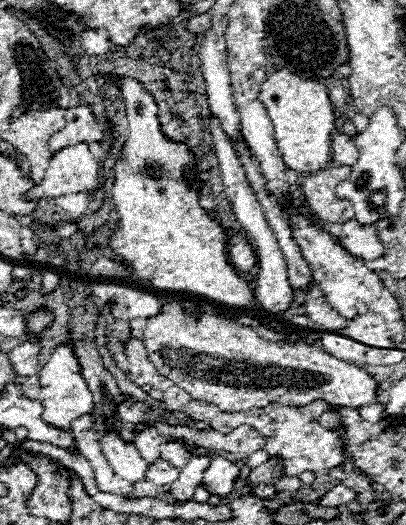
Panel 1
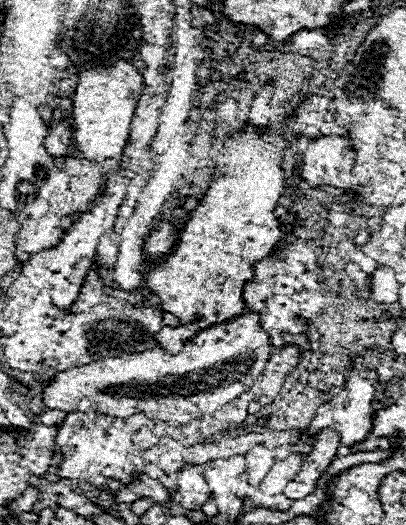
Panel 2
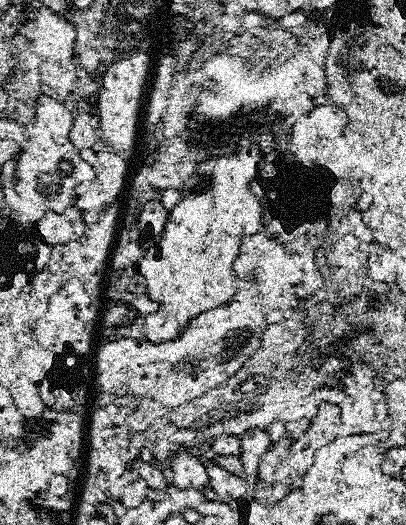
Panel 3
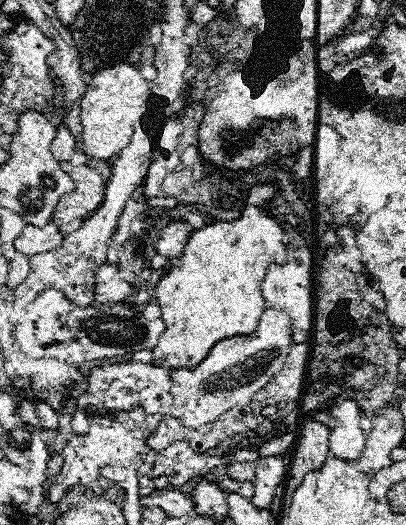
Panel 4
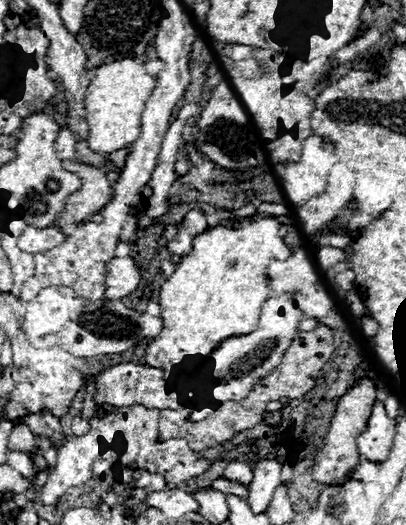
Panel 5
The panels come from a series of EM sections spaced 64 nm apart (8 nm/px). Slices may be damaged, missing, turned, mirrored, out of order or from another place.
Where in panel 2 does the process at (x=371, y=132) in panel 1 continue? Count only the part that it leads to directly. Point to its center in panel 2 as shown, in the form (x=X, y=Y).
(x=27, y=161)

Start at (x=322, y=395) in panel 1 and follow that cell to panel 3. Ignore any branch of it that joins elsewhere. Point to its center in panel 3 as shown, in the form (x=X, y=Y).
(x=215, y=346)

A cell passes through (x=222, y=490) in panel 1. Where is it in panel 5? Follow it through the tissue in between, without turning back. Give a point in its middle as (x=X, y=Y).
(x=213, y=506)

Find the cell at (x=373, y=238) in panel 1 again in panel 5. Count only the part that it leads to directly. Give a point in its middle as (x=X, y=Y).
(x=33, y=241)

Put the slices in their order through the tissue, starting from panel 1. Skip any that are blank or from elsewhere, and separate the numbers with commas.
1, 2, 3, 4, 5

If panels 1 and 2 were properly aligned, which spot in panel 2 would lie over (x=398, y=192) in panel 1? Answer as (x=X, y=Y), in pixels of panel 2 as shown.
(x=3, y=180)

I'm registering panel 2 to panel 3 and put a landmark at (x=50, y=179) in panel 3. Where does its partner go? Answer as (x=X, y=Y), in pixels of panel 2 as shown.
(x=27, y=186)

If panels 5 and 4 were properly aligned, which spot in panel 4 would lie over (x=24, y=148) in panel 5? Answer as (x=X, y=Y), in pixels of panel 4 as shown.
(x=23, y=151)

